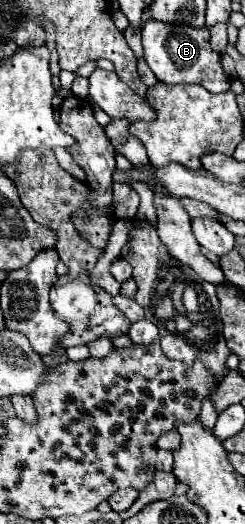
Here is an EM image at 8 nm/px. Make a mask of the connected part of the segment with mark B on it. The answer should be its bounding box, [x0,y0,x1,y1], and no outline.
[143,22,229,94]

